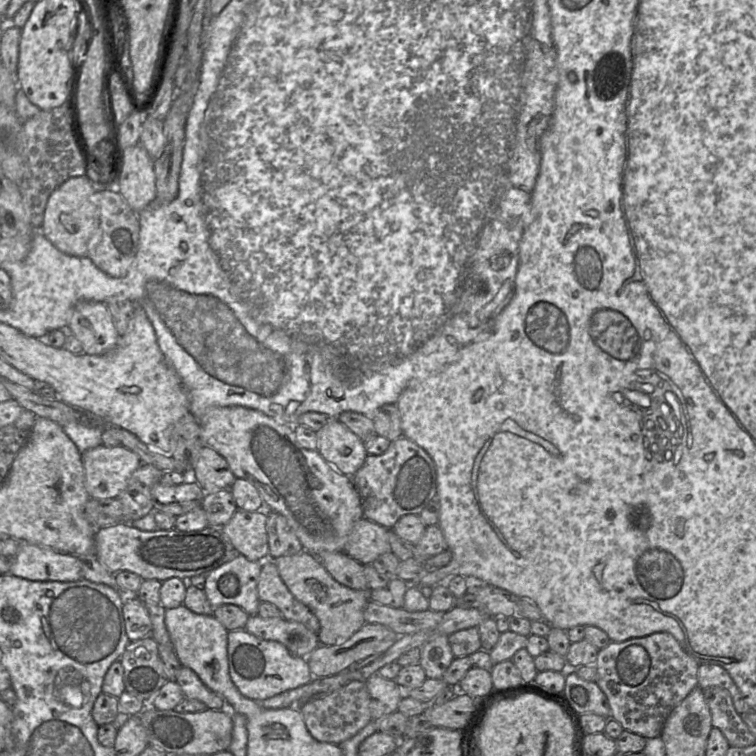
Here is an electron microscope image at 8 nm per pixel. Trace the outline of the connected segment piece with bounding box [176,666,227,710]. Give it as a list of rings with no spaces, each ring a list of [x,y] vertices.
[[[182,666],[176,682],[181,687],[185,698],[198,700],[212,710],[227,708],[225,700],[210,690],[190,668]]]

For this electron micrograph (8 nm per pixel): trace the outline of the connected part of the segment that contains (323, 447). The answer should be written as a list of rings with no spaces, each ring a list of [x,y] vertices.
[[[328,419],[328,422],[316,432],[320,455],[338,472],[353,477],[362,467],[367,457],[364,442],[338,419]]]

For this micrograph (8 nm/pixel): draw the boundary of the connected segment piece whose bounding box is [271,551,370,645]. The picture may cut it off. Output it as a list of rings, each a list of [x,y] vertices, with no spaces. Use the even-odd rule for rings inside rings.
[[[302,551],[296,555],[271,560],[292,595],[318,618],[320,623],[318,638],[321,645],[343,644],[366,623],[364,611],[370,601],[369,591],[354,590],[340,584],[315,555]]]

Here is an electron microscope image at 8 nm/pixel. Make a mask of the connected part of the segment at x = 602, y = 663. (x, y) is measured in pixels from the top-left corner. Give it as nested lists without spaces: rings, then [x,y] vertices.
[[[657,632],[623,642],[611,642],[599,651],[595,664],[596,683],[608,699],[611,717],[619,722],[624,730],[645,739],[660,736],[670,712],[698,686],[699,663],[687,654],[676,638],[668,632]]]

